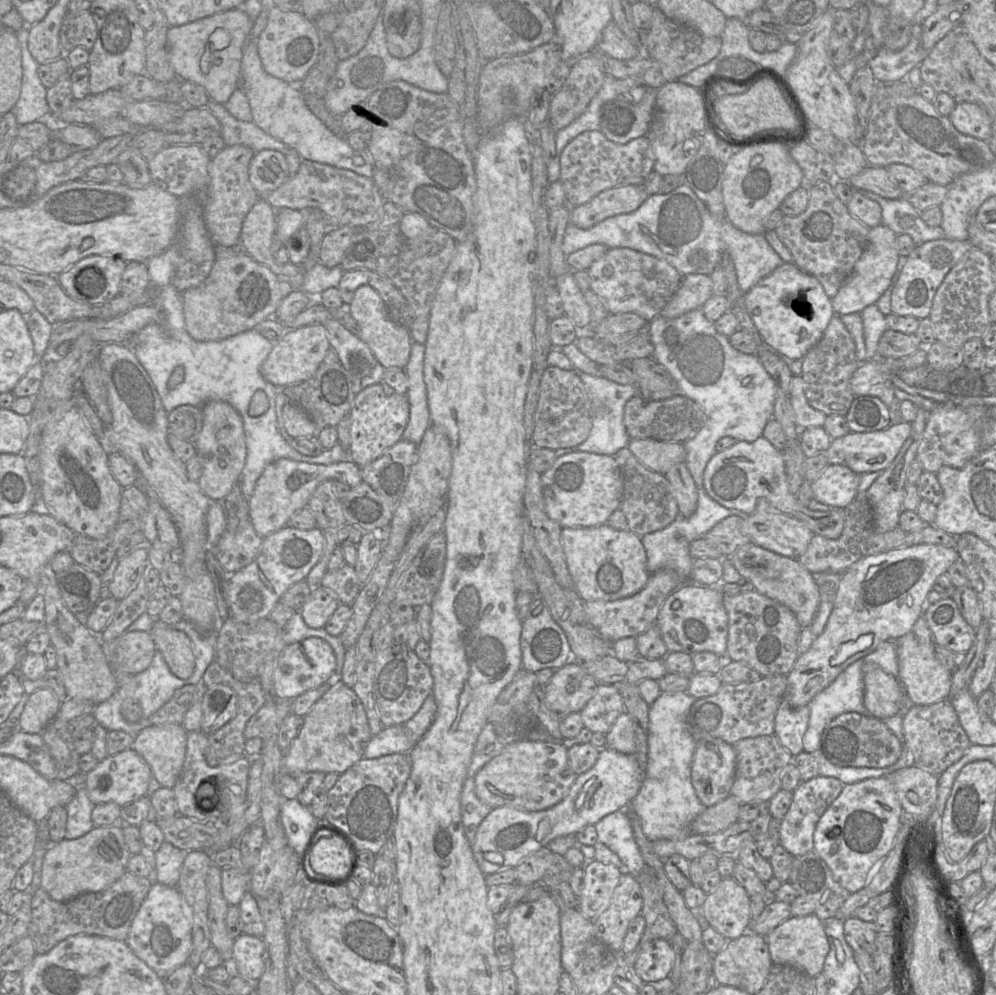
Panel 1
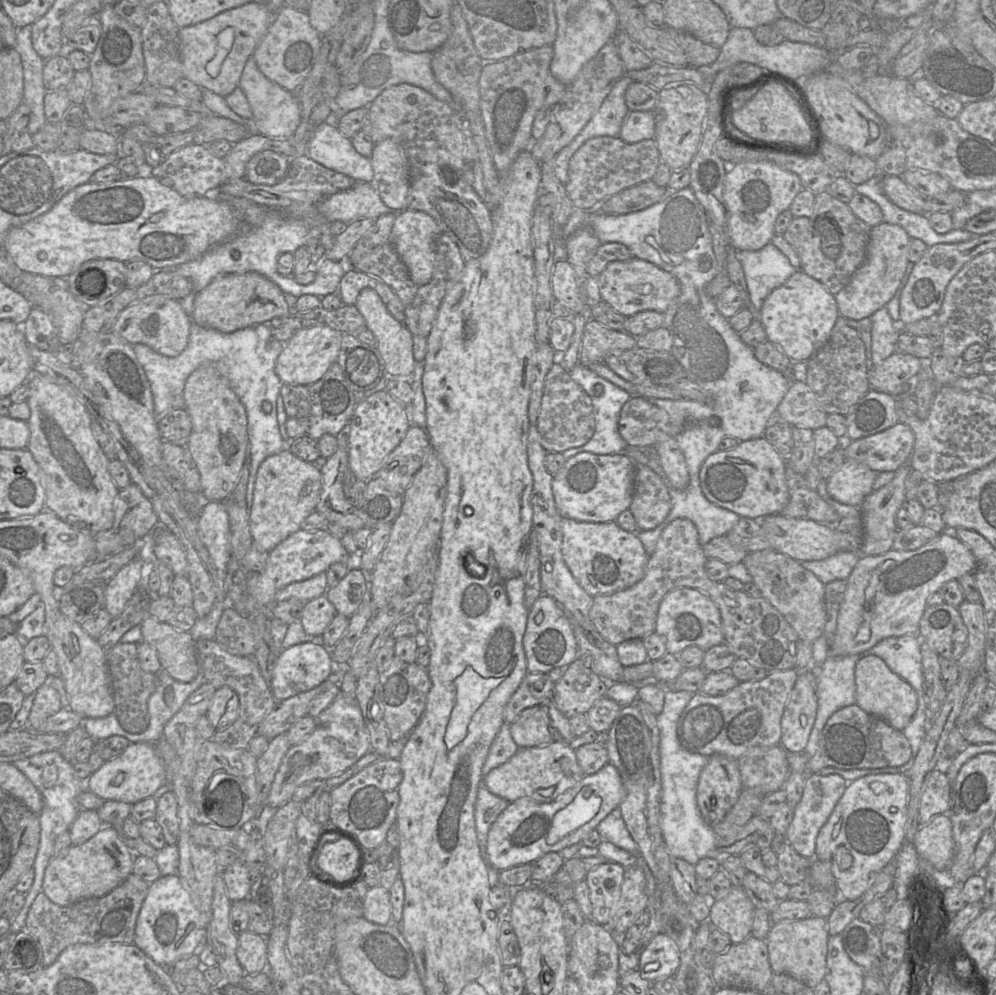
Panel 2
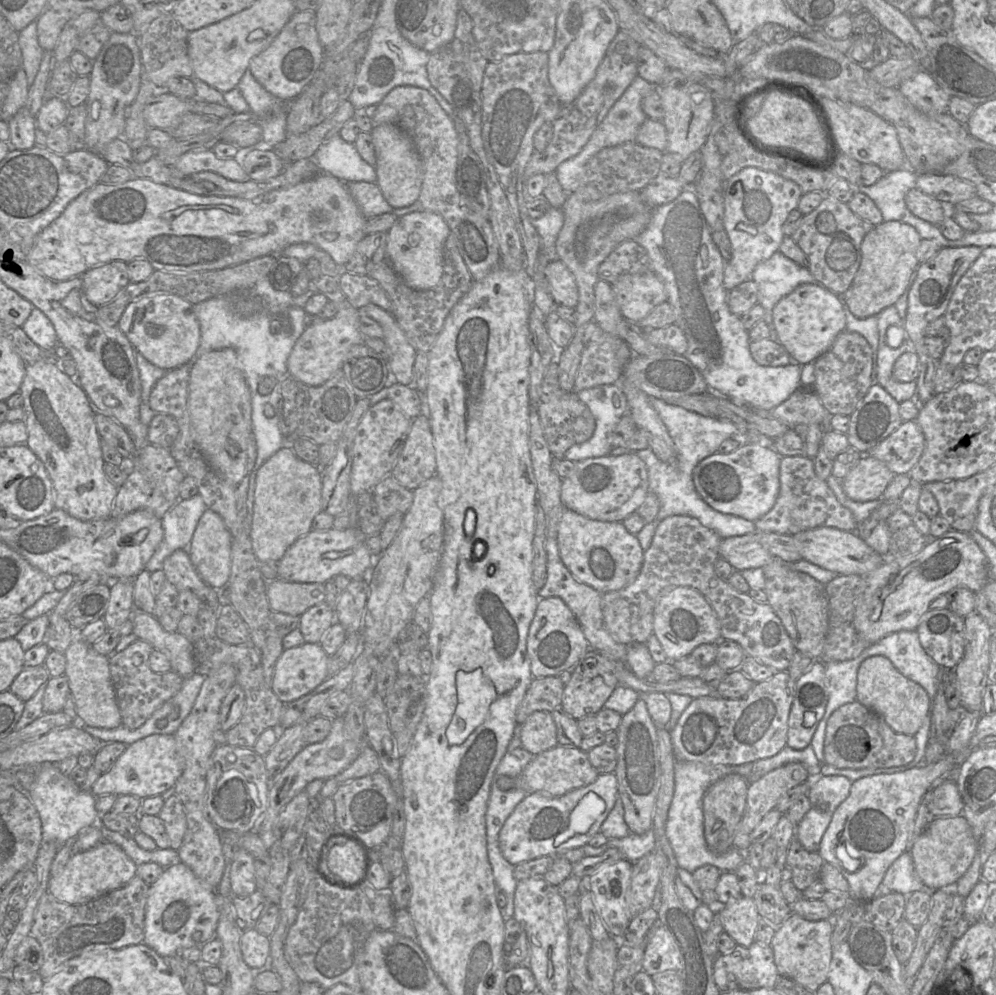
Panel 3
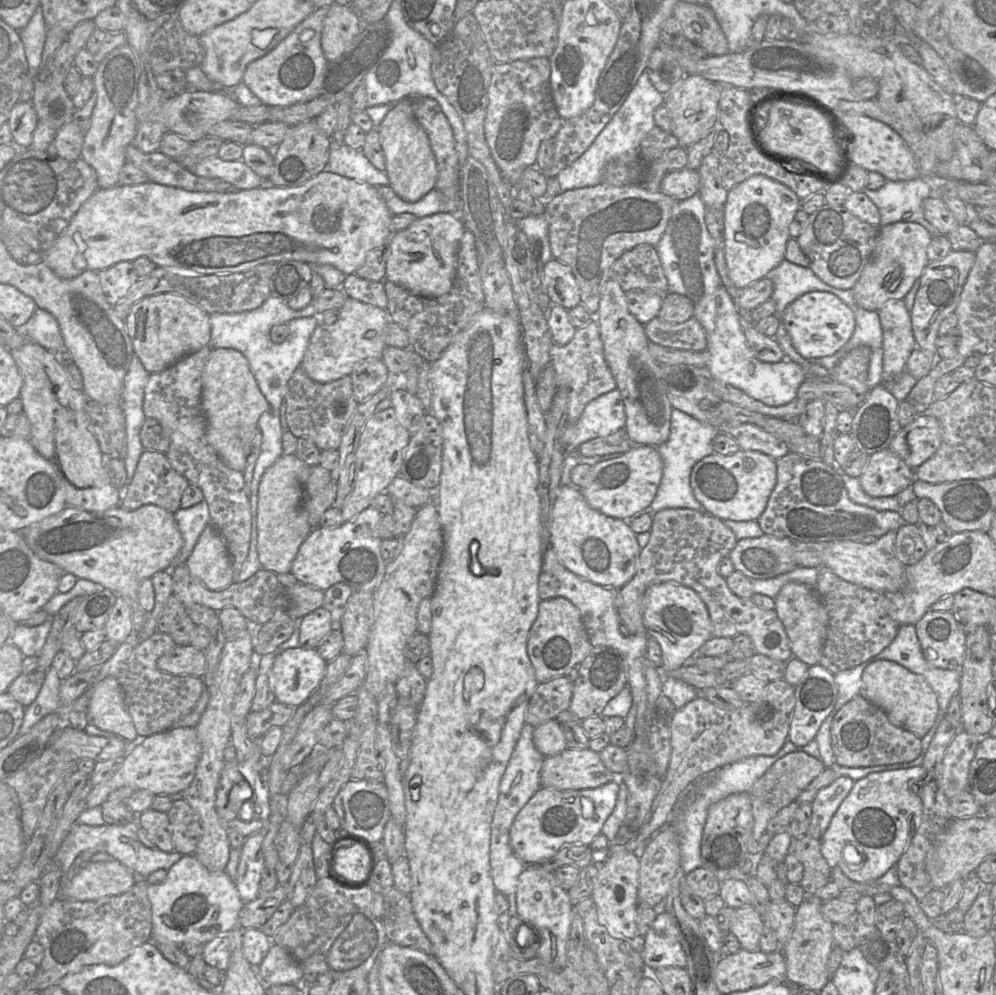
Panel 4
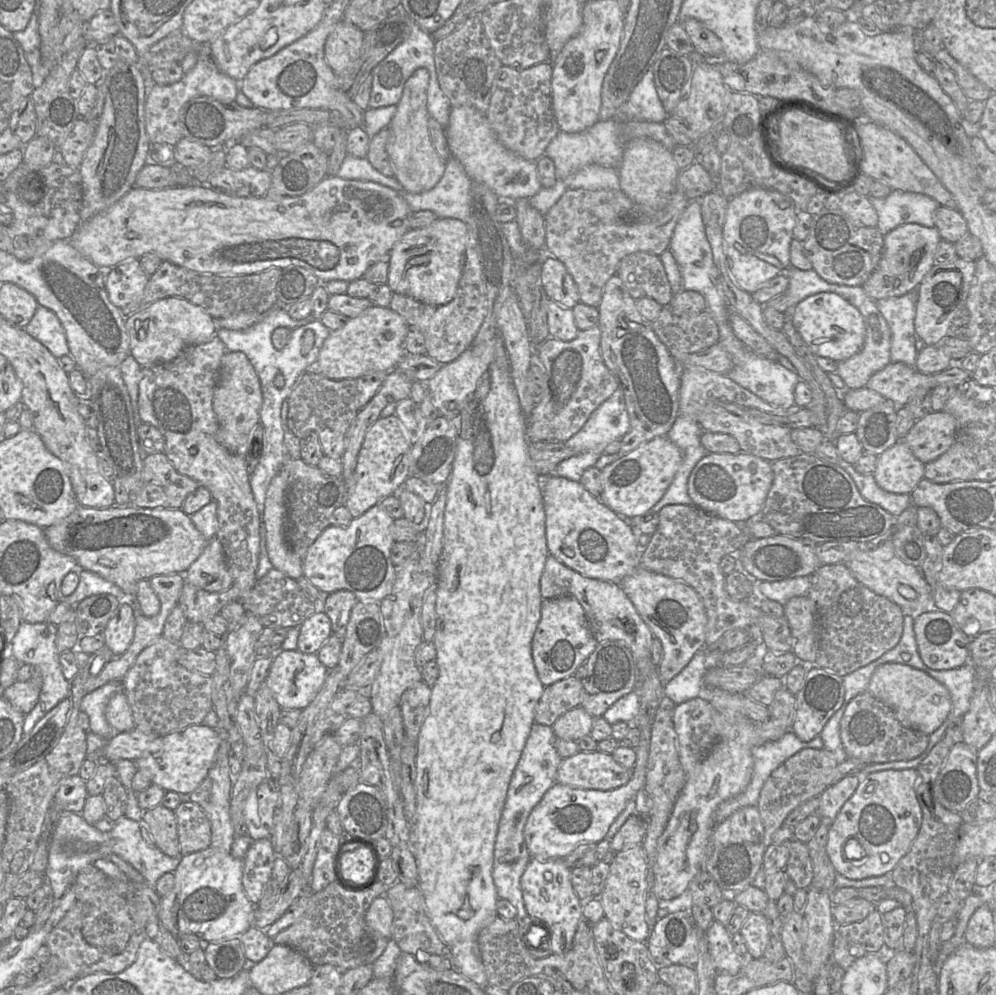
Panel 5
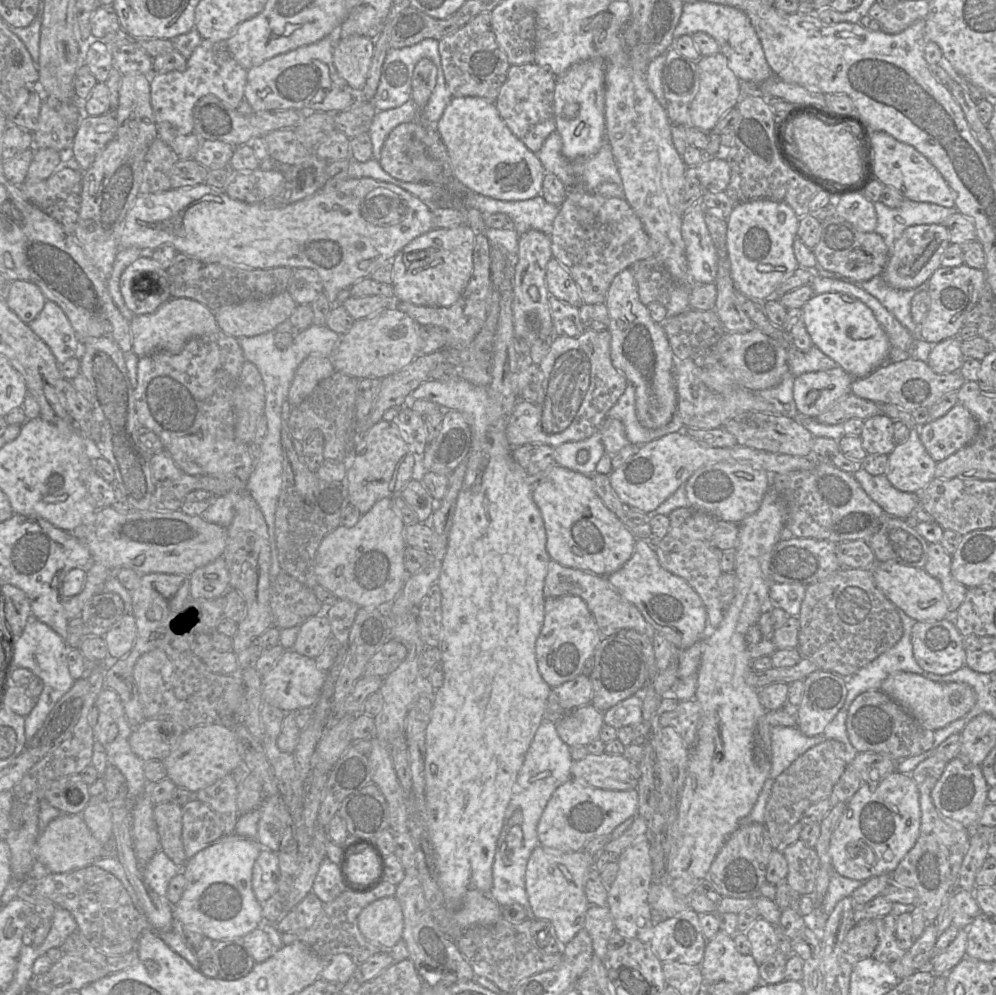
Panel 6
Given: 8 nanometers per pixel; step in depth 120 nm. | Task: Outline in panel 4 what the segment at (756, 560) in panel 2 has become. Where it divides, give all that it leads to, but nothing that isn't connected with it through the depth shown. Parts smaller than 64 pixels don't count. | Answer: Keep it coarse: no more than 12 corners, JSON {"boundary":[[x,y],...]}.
{"boundary":[[814,587],[774,598],[793,657],[820,663],[828,614]]}

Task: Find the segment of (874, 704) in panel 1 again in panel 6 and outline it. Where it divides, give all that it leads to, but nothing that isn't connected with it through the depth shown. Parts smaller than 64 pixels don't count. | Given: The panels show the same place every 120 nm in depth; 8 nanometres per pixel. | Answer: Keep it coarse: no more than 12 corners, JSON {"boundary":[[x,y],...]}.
{"boundary":[[896,672],[880,691],[936,731],[976,703],[972,687]]}

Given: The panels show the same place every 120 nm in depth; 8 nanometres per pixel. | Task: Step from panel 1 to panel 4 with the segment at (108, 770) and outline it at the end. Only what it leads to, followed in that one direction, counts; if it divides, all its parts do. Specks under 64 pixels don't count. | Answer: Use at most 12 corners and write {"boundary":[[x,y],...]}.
{"boundary":[[193,727],[148,736],[111,779],[93,787],[101,806],[123,786],[182,793],[202,746]]}

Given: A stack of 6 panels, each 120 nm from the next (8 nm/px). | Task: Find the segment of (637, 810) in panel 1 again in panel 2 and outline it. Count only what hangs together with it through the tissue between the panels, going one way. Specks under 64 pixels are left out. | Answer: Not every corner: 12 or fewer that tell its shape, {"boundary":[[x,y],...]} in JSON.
{"boundary":[[666,689],[660,828],[672,857],[721,861],[697,805],[709,757],[685,750],[679,718],[693,694]]}

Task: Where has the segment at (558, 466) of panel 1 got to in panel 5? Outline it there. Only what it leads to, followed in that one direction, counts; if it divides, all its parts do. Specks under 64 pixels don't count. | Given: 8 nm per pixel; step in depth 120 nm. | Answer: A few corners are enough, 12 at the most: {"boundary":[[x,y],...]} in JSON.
{"boundary":[[667,435],[601,470],[601,502],[626,520],[663,497],[682,452]]}

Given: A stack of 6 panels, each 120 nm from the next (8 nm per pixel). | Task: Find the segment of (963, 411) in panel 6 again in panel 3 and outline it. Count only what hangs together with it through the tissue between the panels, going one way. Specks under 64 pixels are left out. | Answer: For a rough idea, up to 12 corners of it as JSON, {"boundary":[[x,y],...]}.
{"boundary":[[915,420],[902,422],[867,454],[895,474],[919,461],[925,437]]}

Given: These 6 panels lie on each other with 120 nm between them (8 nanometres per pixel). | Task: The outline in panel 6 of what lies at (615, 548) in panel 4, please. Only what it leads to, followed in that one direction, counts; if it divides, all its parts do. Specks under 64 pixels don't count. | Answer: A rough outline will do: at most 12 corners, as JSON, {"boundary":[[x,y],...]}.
{"boundary":[[552,465],[533,488],[552,560],[607,577],[636,537],[591,476]]}

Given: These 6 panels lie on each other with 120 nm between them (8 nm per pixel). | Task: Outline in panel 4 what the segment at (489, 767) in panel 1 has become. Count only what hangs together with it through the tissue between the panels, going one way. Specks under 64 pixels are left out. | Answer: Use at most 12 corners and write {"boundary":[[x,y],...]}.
{"boundary":[[590,748],[544,758],[541,787],[596,788],[620,774]]}

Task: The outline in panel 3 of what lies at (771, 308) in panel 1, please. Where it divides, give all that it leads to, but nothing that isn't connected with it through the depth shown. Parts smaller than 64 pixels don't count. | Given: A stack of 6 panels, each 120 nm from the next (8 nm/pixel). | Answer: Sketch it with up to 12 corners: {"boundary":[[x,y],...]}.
{"boundary":[[804,283],[775,305],[791,362],[813,363],[846,329],[837,294]]}

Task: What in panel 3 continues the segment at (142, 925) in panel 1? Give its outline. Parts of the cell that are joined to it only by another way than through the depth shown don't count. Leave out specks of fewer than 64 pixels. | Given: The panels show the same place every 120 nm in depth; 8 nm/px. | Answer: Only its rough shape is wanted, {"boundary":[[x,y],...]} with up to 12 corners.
{"boundary":[[184,863],[148,891],[144,941],[162,957],[216,938],[217,890]]}

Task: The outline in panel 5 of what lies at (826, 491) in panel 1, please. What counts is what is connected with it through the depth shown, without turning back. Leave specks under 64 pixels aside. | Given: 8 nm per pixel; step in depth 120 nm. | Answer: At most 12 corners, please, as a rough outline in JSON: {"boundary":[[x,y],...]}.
{"boundary":[[904,441],[877,456],[873,473],[885,491],[911,494],[925,464]]}

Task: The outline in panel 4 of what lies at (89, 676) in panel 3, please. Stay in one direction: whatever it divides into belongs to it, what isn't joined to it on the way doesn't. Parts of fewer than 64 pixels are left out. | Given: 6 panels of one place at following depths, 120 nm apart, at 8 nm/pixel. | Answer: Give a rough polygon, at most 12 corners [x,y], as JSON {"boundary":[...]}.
{"boundary":[[113,676],[91,687],[89,724],[127,742],[127,754],[137,734],[124,692]]}

